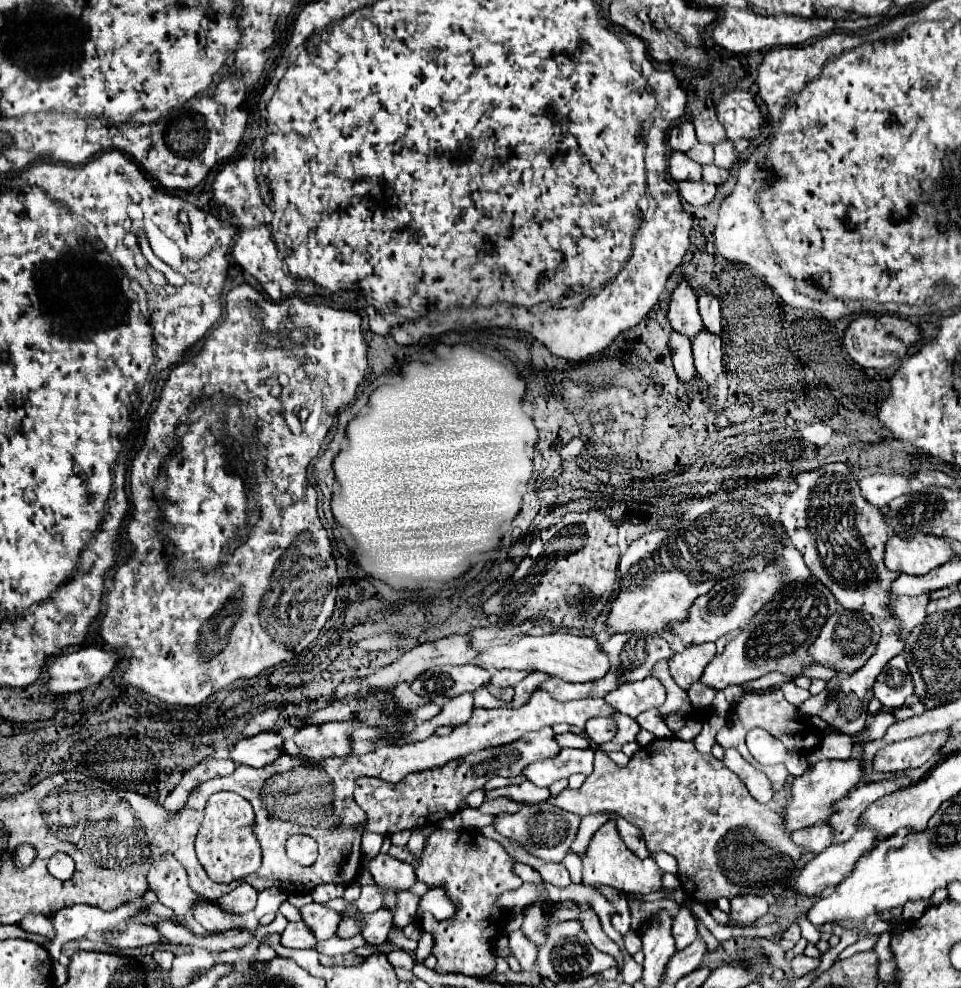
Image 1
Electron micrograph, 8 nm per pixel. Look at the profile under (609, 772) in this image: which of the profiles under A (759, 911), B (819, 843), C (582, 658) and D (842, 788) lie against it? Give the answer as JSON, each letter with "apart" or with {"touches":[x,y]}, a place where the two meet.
{"A":{"touches":[747,894]},"B":{"touches":[795,843]},"C":"apart","D":{"touches":[784,823]}}

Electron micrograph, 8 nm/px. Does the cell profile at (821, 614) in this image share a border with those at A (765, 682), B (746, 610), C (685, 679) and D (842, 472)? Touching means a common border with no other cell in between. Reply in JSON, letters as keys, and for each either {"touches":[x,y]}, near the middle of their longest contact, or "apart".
{"A":{"touches":[770,672]},"B":{"touches":[767,603]},"C":{"touches":[706,666]},"D":{"touches":[826,587]}}

